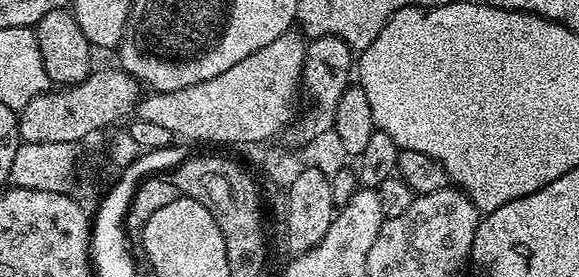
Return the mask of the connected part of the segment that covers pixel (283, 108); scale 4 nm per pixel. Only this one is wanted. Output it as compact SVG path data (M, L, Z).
M290 30L215 78L182 90L141 97L134 109L135 119L157 123L179 139L228 146L238 142L269 141L294 116L294 100L302 84L306 52L305 39L297 31Z

